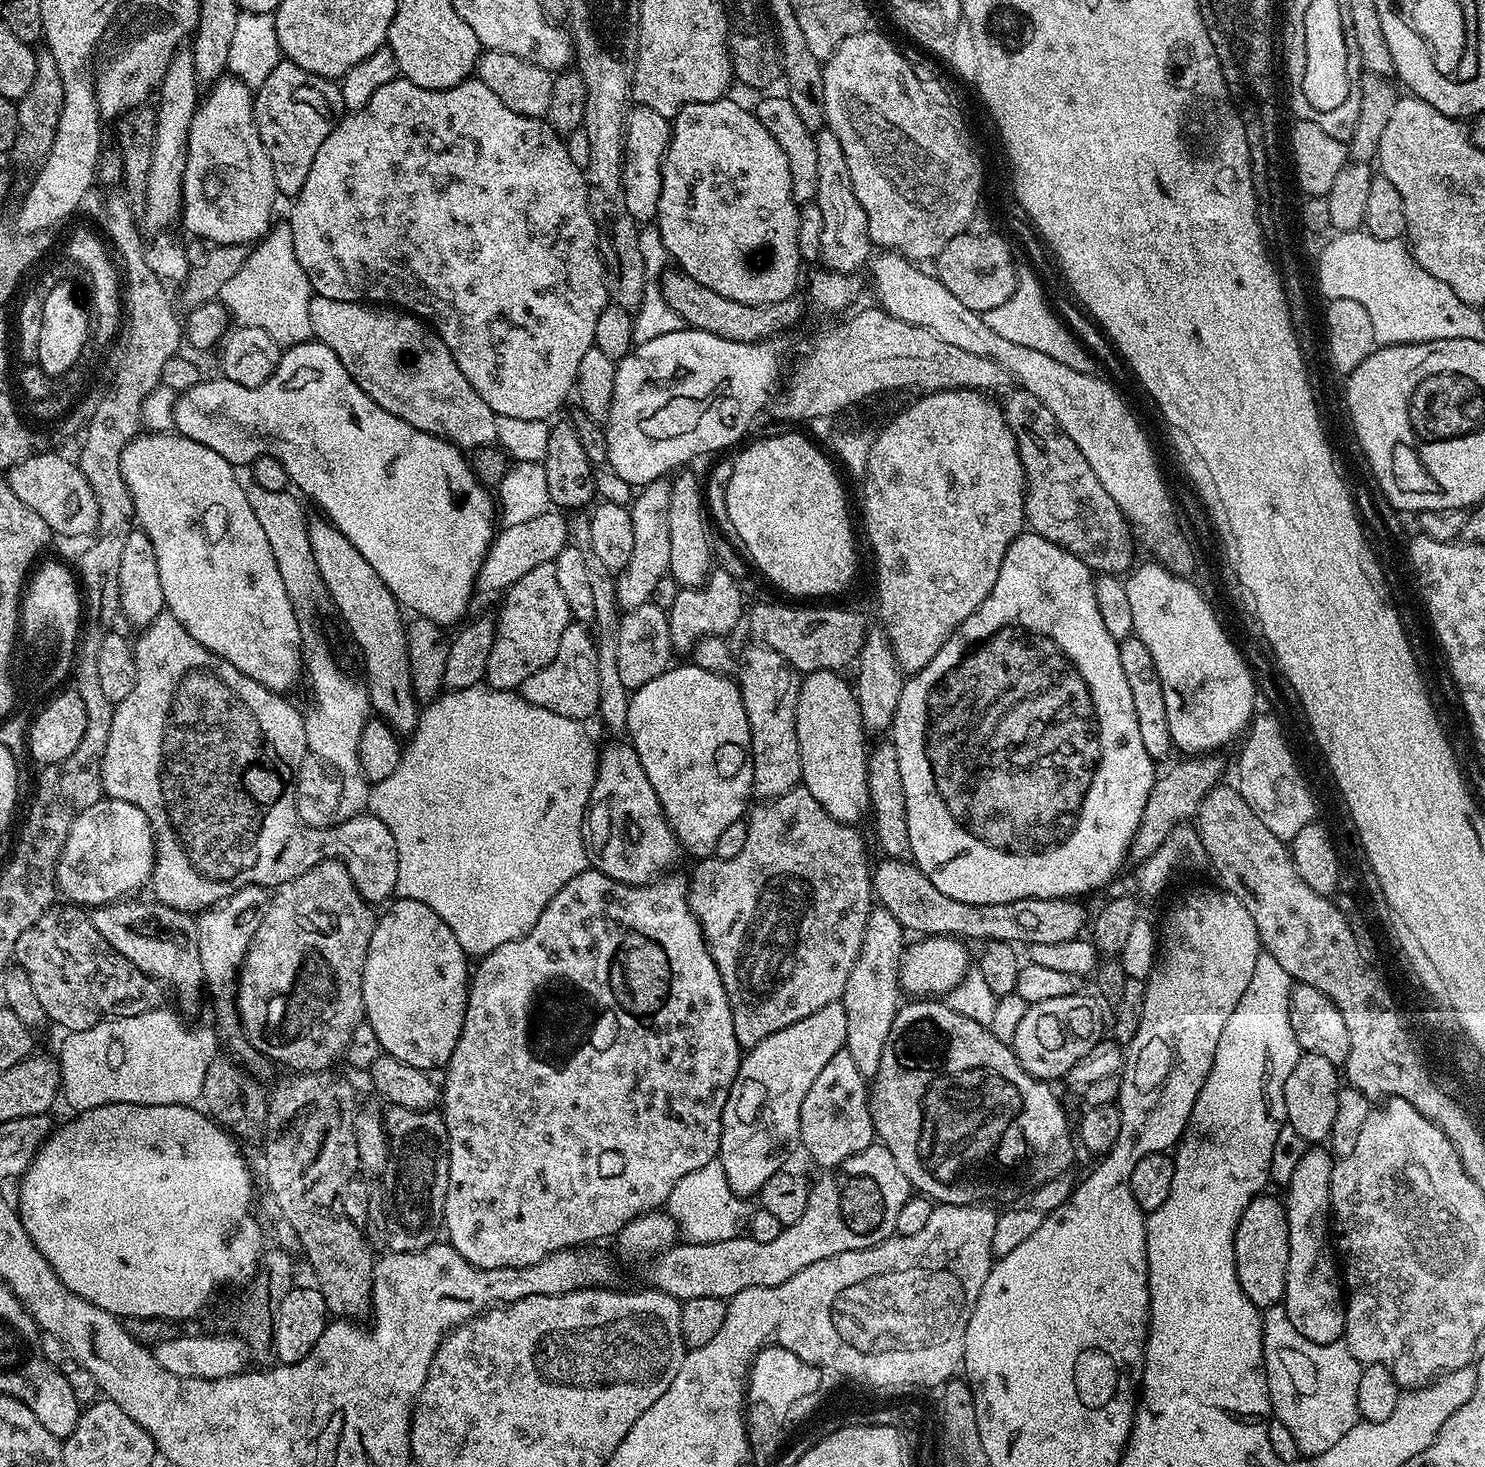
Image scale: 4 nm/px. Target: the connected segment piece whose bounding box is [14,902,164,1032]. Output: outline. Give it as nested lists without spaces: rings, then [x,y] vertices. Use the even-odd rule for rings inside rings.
[[[64,902],[48,909],[22,938],[18,938],[15,963],[30,978],[30,986],[34,986],[34,994],[38,994],[38,1002],[46,1010],[49,1021],[54,1025],[61,1024],[68,1032],[90,1030],[90,1026],[101,1024],[117,1016],[137,1016],[143,1012],[154,1012],[161,1007],[164,1000],[161,985],[146,975],[134,962],[122,958],[102,934],[92,925],[89,913],[83,907]]]

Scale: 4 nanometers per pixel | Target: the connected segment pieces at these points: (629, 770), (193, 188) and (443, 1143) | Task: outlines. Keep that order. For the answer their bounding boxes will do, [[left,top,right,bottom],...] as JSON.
[[584,743,678,884],[182,74,278,246],[382,1106,450,1252]]

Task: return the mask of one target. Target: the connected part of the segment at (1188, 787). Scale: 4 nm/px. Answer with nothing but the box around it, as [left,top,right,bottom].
[1130,754,1228,862]

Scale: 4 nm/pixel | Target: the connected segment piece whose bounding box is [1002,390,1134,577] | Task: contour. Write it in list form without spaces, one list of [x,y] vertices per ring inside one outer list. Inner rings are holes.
[[[1023,390],[1015,391],[1009,391],[1003,397],[1005,400],[1002,400],[1002,407],[1006,422],[1016,439],[1020,461],[1024,467],[1024,519],[1027,527],[1077,556],[1093,573],[1123,577],[1132,572],[1133,529],[1128,517],[1116,505],[1114,498],[1106,494],[1106,486],[1098,482],[1098,474],[1090,470],[1090,462],[1086,462],[1082,450],[1074,446],[1074,438],[1070,438],[1070,434],[1066,434],[1062,426],[1058,426],[1058,418],[1054,418],[1054,414],[1046,410],[1043,402],[1034,398],[1034,394]]]

